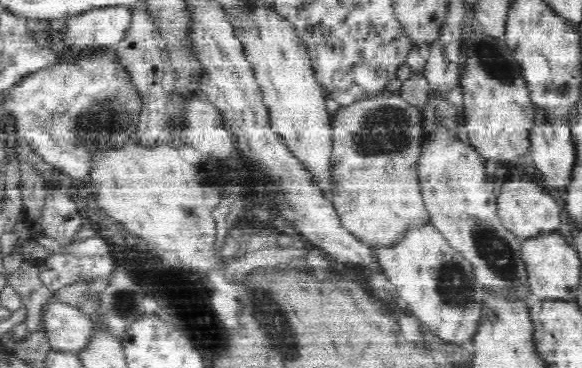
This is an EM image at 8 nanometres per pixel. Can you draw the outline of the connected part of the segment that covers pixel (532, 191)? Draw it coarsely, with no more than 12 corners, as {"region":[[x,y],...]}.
{"region":[[527,179],[496,199],[502,225],[521,240],[553,233],[559,203]]}

